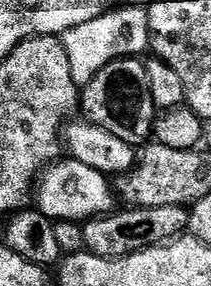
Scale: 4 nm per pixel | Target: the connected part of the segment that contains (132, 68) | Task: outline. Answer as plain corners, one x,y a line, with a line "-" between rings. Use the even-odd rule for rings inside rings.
122,58
100,68
100,72
80,90
80,110
86,113
83,114
85,121
103,126
132,148
141,148
151,141
152,118
146,115
149,106
150,97
140,77
140,66
133,58

